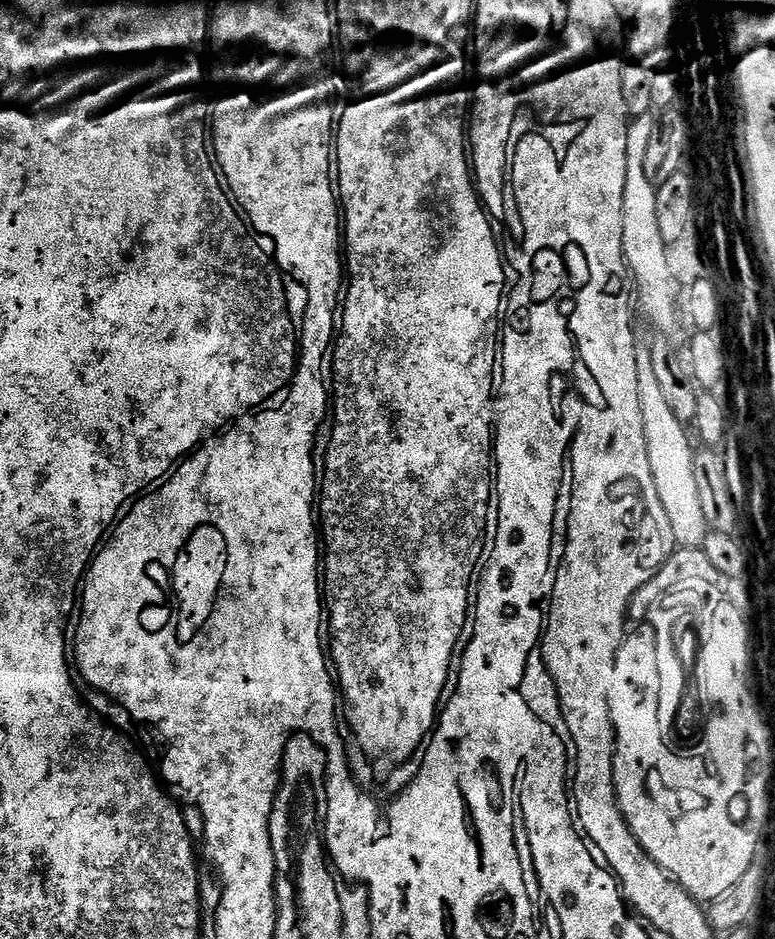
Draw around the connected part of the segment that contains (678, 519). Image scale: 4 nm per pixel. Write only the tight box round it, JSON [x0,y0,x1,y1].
[637,356,709,549]

